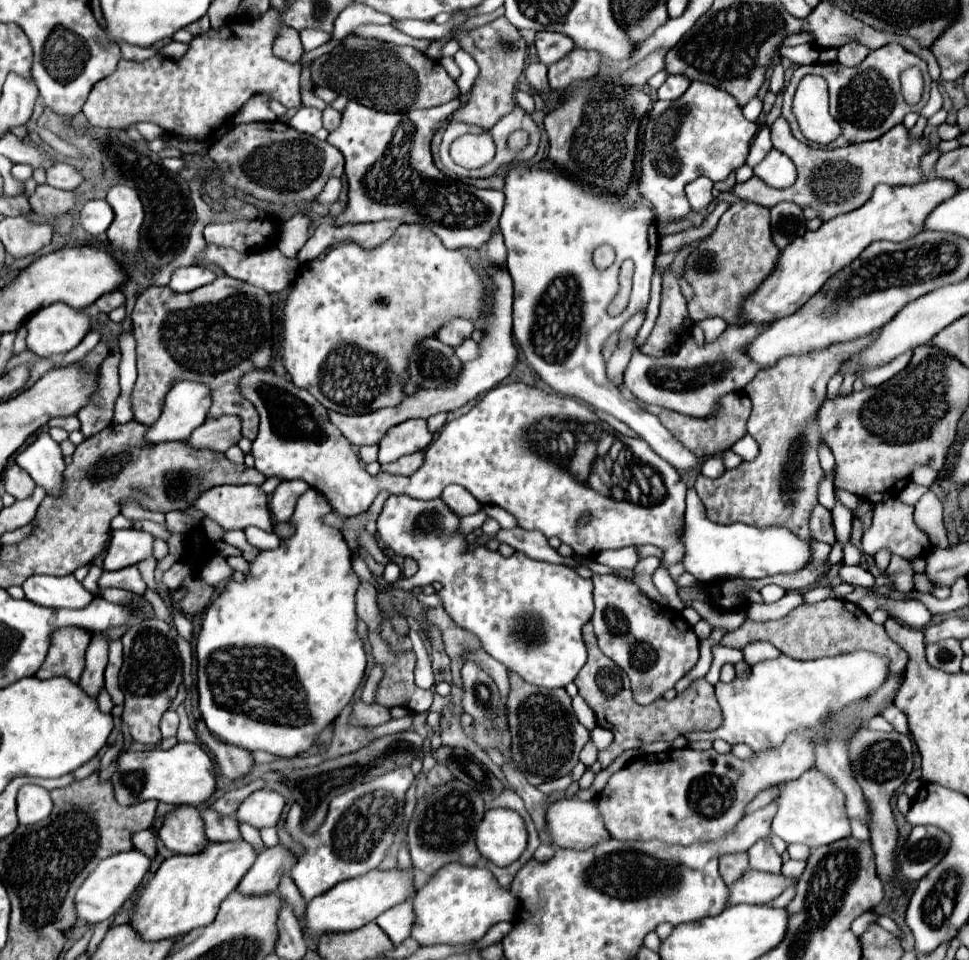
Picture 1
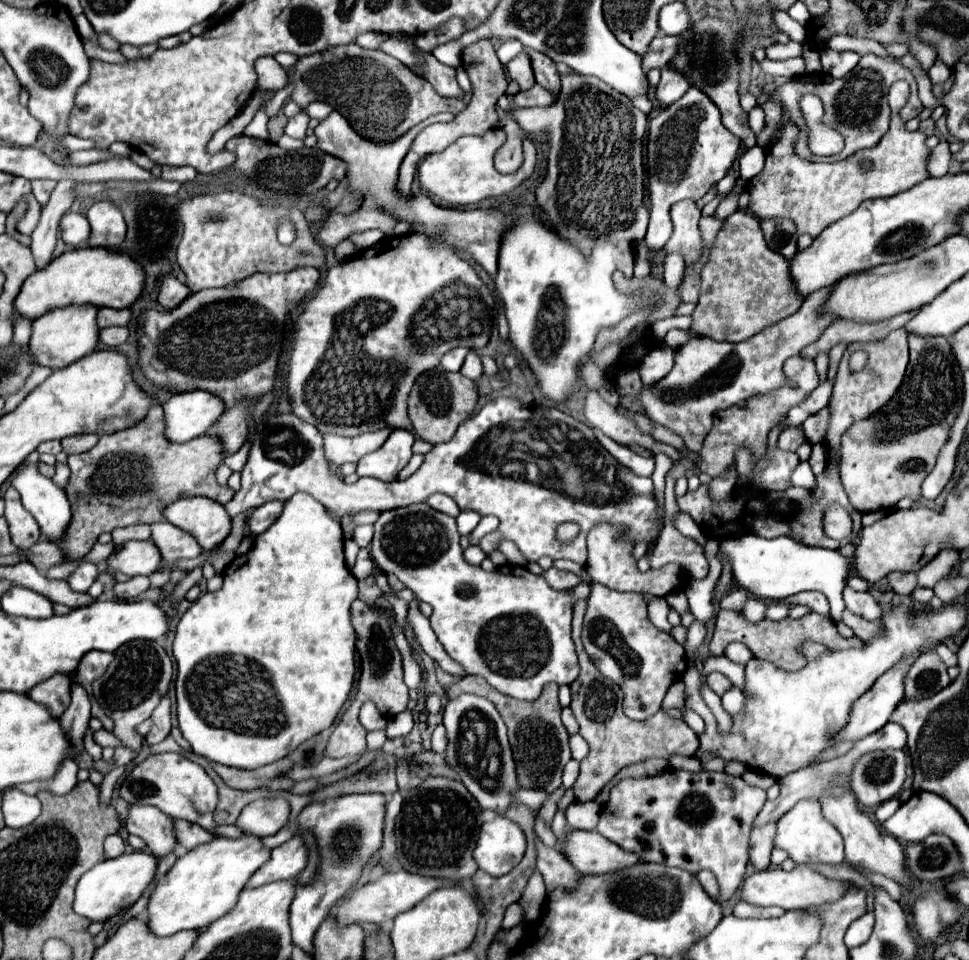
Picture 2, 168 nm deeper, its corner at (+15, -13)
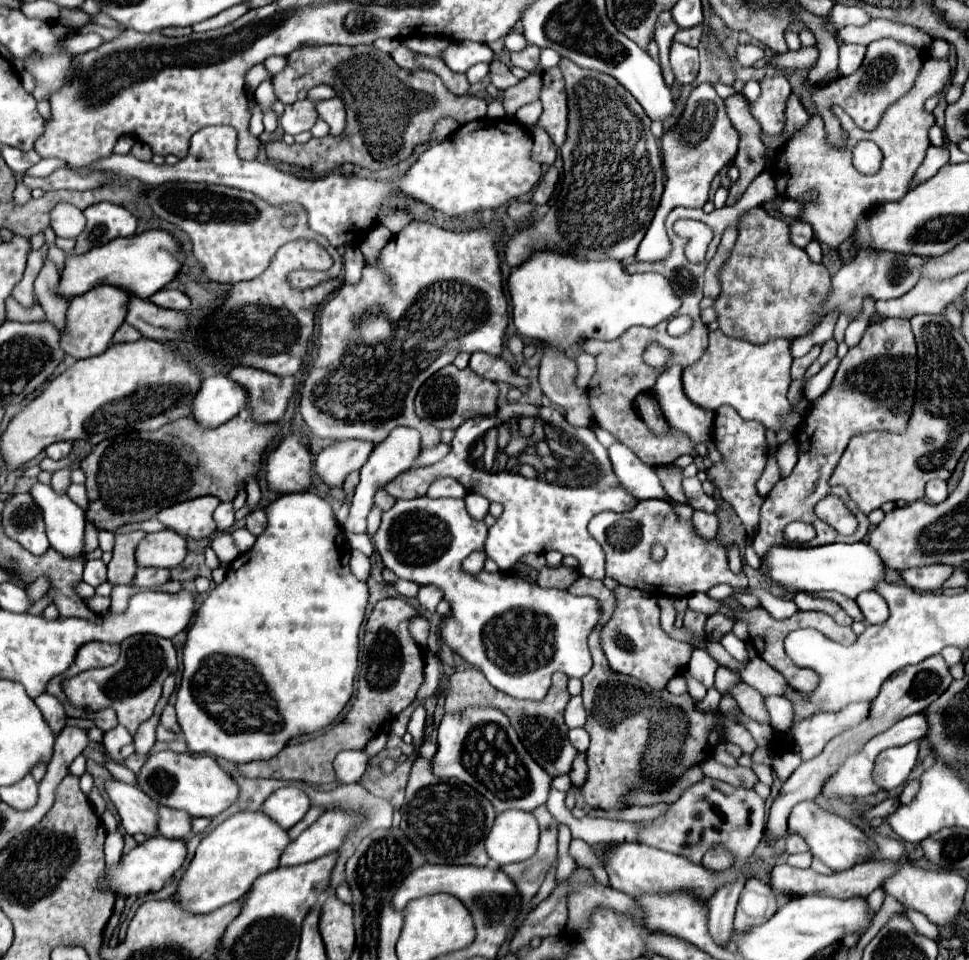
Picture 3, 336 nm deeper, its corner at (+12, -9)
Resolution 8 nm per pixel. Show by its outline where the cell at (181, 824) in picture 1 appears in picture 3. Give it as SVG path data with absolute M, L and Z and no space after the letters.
M111 778L105 782L105 792L109 794L109 800L115 804L127 834L131 836L137 832L143 832L145 836L157 834L157 826L155 826L157 804L147 794L143 794L141 788Z

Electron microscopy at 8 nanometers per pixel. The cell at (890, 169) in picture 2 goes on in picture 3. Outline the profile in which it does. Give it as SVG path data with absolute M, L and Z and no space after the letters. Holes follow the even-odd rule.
M929 58L915 80L915 86L883 112L883 118L875 130L863 132L855 128L853 120L843 110L835 110L835 116L839 118L841 128L847 134L843 148L835 148L827 142L823 118L813 116L811 122L801 130L801 134L797 134L785 148L777 152L773 170L779 176L775 178L779 196L793 198L805 204L805 214L801 216L801 220L813 226L815 238L821 244L827 244L829 248L837 248L843 240L847 240L847 236L853 234L857 222L863 216L867 216L873 206L901 200L907 194L907 186L930 146L929 128L935 124L933 114L925 112L923 104L927 98L939 94L949 82L949 78L951 78L951 66L947 58L943 60ZM863 138L871 138L883 152L883 162L879 172L869 176L857 172L855 166L851 164L851 150ZM809 190L817 190L815 202L805 200L805 194Z

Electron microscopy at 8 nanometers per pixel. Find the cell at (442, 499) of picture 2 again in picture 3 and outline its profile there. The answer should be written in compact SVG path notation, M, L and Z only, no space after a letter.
M449 476L433 480L427 492L427 496L431 498L465 498L465 494L467 490L455 478L449 478Z

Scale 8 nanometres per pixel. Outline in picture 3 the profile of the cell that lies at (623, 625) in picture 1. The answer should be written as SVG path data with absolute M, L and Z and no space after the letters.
M619 586L613 592L617 596L617 610L609 624L601 630L601 644L609 666L619 674L633 676L647 682L655 690L663 690L673 676L685 672L685 666L691 658L691 646L673 640L667 632L663 632L659 624L659 606L655 596L629 586Z

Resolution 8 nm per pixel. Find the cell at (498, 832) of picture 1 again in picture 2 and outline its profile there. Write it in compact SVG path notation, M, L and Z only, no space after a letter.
M496 816L484 822L474 850L474 860L480 870L490 876L508 874L524 856L526 838L522 830L508 818Z

